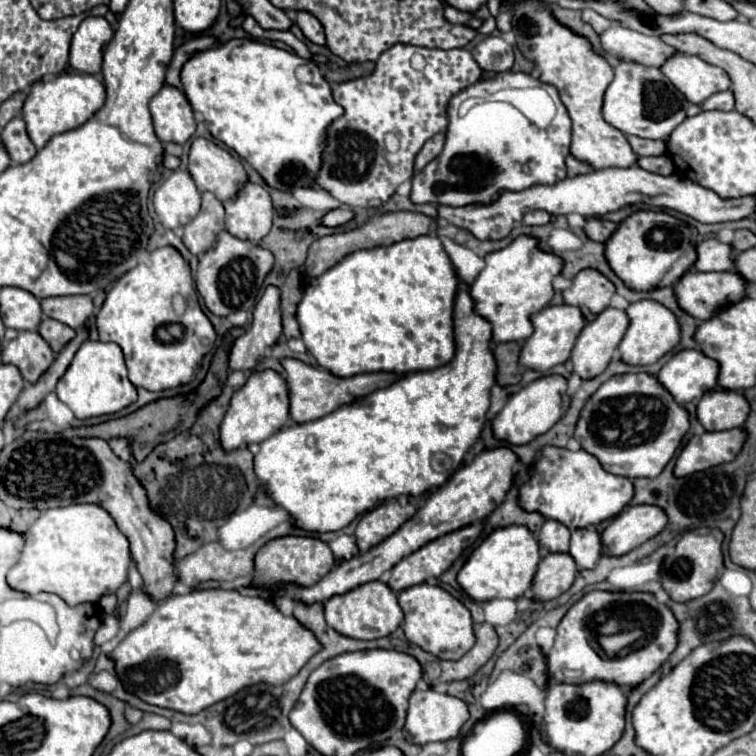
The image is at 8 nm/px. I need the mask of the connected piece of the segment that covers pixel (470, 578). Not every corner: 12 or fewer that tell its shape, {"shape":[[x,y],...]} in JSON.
{"shape":[[527,526],[489,534],[457,582],[473,600],[519,598],[539,564]]}

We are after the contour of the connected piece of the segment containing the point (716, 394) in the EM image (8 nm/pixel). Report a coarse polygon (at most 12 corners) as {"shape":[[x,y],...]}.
{"shape":[[711,390],[697,404],[707,430],[741,428],[751,408],[741,392]]}

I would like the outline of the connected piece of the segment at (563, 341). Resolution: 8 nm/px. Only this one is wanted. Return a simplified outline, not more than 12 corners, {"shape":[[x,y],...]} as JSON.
{"shape":[[569,304],[533,316],[521,366],[545,372],[571,358],[583,312]]}

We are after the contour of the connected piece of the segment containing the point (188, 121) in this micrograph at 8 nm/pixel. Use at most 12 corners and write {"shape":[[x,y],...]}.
{"shape":[[163,86],[149,104],[161,142],[185,144],[197,120],[183,90]]}

